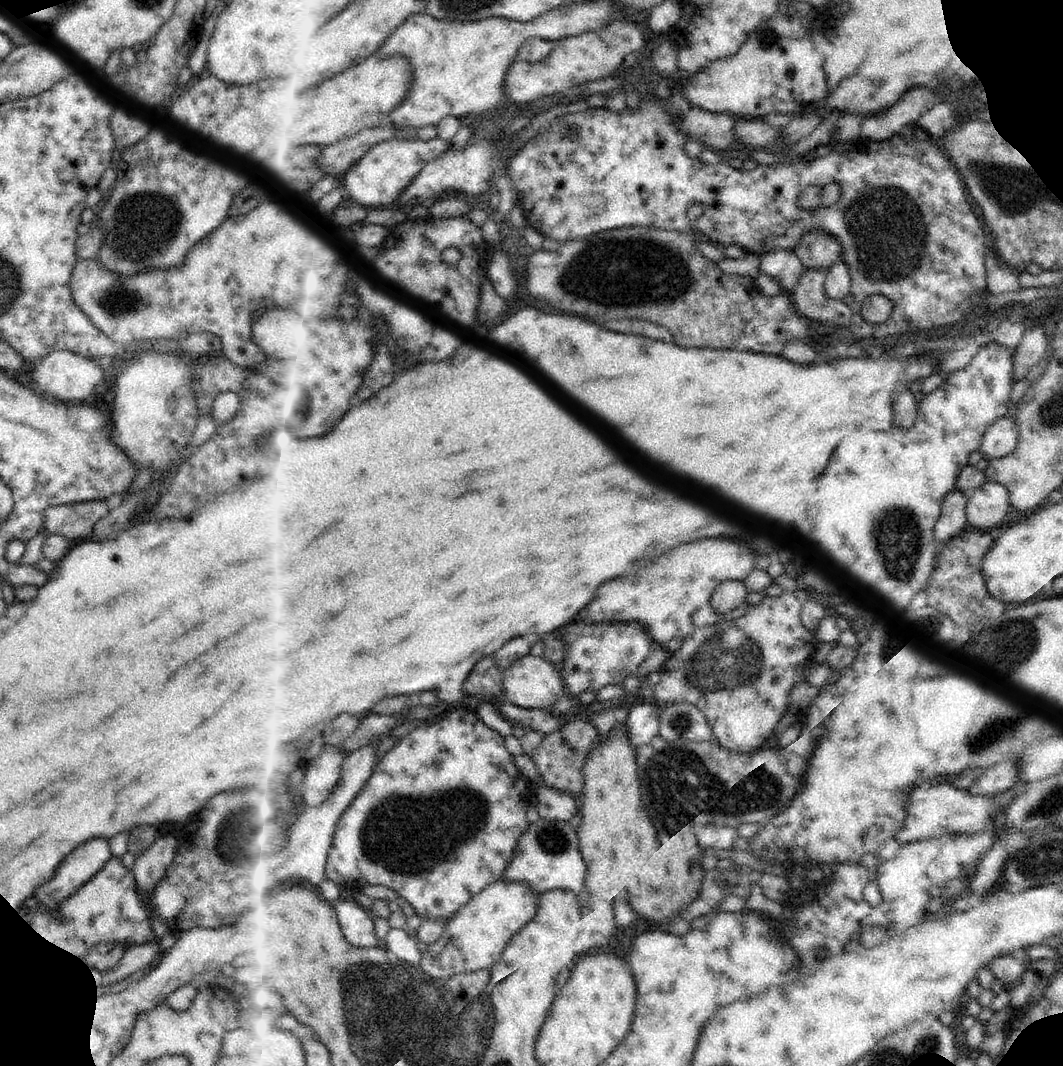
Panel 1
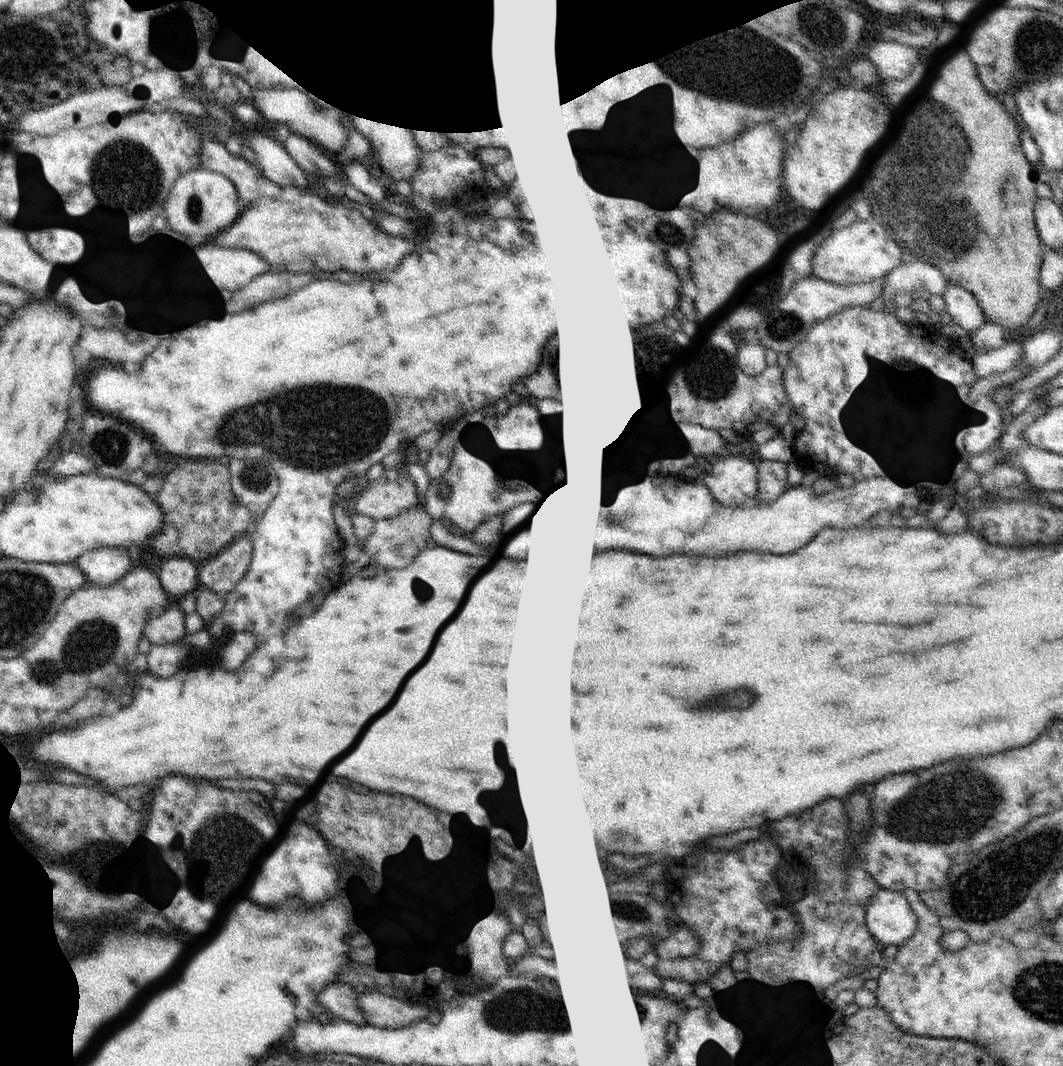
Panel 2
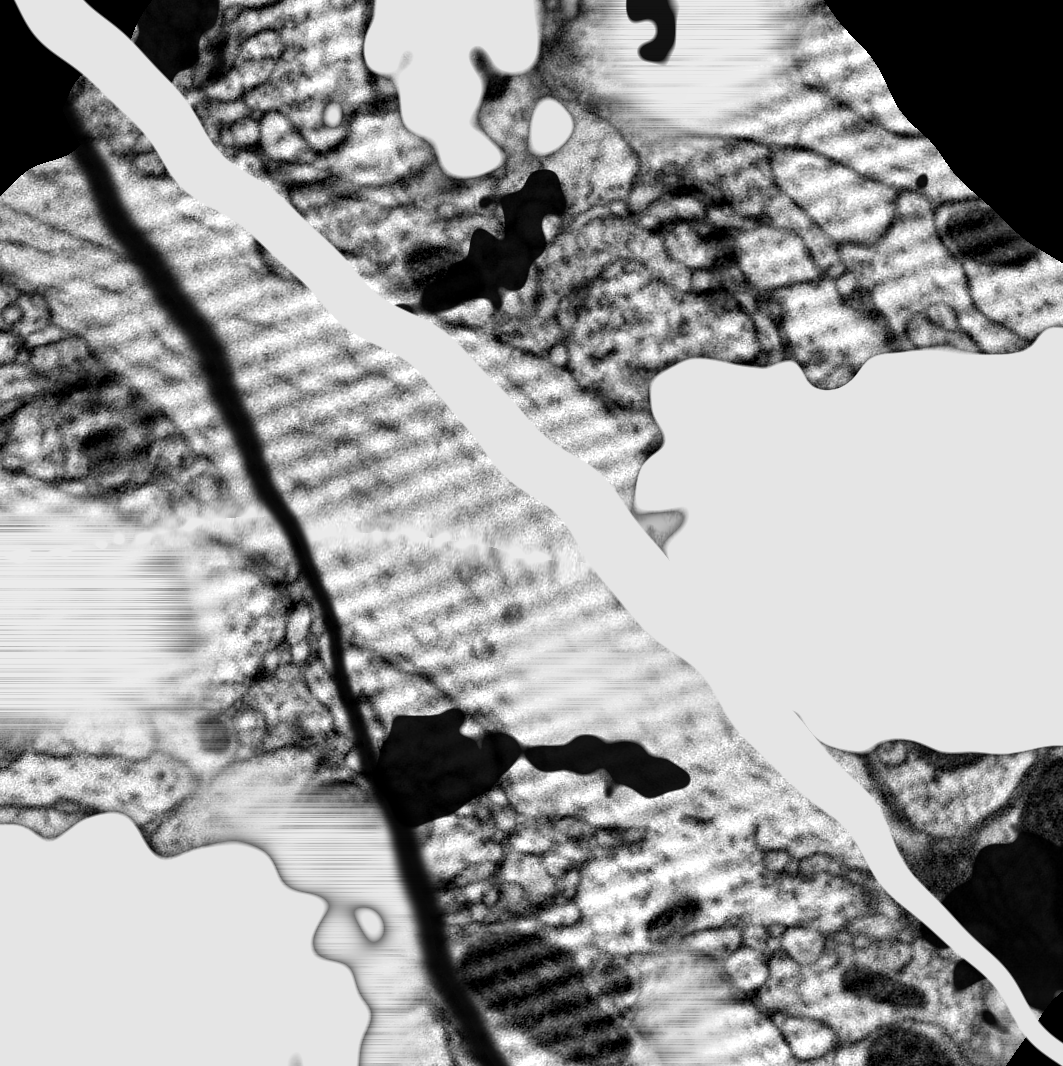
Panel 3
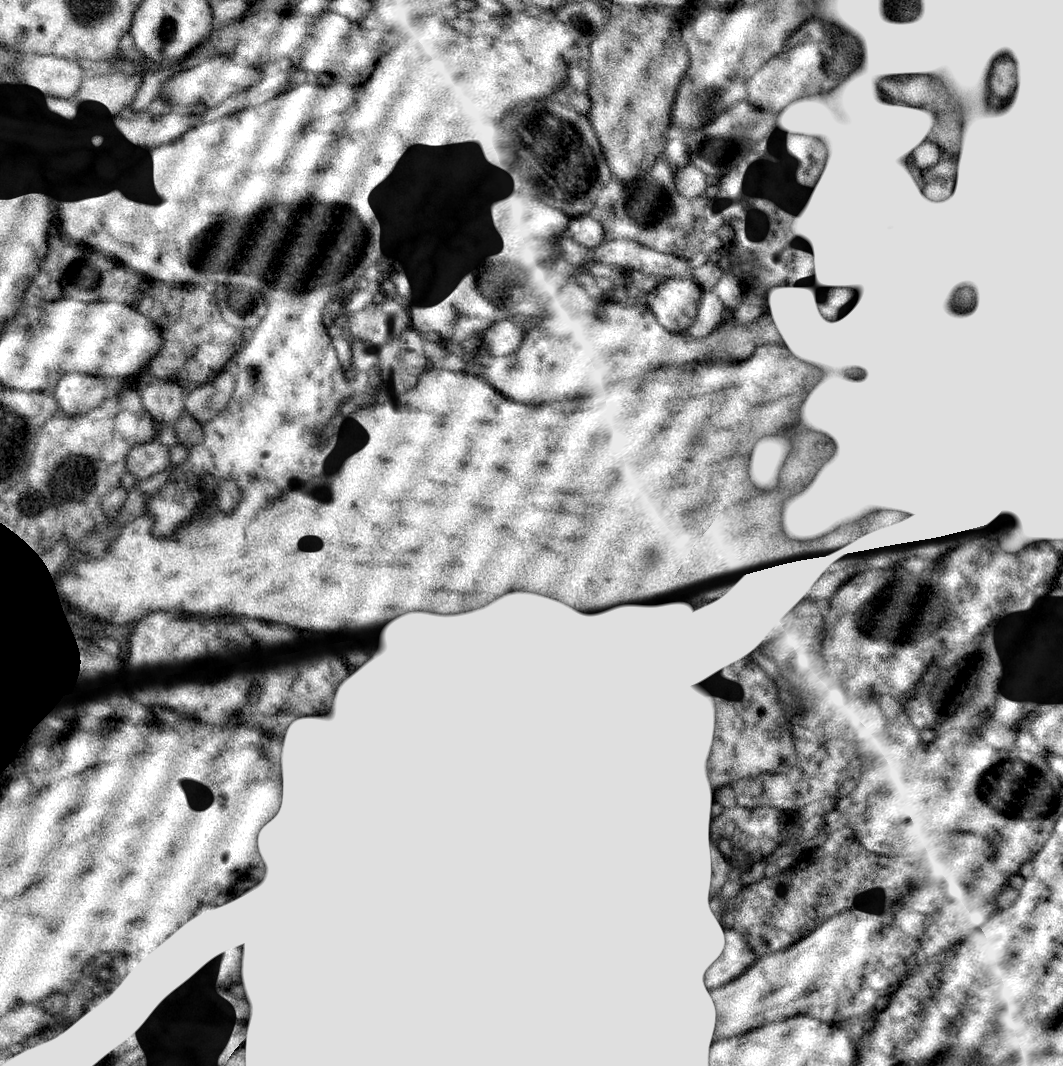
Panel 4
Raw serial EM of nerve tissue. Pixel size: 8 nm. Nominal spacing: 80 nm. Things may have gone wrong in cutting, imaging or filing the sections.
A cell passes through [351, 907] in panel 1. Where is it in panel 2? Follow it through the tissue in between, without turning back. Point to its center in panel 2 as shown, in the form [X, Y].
[964, 308]

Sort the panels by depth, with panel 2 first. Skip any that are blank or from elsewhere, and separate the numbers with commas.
2, 4, 3, 1

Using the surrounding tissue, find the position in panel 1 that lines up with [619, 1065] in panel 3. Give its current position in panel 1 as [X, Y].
[1036, 637]

